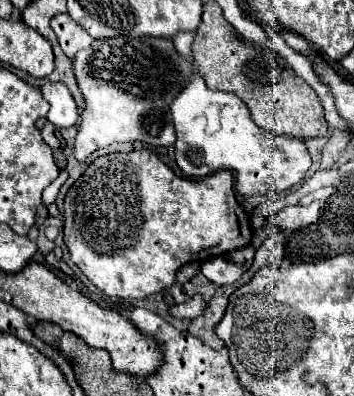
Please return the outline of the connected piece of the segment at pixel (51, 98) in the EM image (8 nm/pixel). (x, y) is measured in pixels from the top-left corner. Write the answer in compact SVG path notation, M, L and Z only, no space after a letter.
M45 82L43 84L43 98L51 104L47 120L57 128L69 128L79 118L79 108L63 82Z

